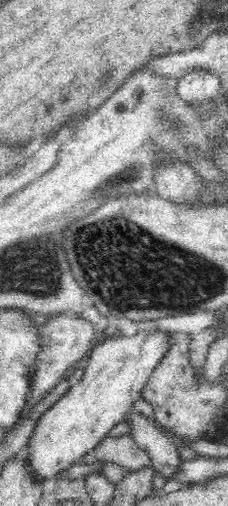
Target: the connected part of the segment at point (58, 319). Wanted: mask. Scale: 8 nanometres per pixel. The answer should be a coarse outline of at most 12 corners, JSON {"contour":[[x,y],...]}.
{"contour":[[55,314],[40,329],[31,412],[87,355],[94,322]]}

